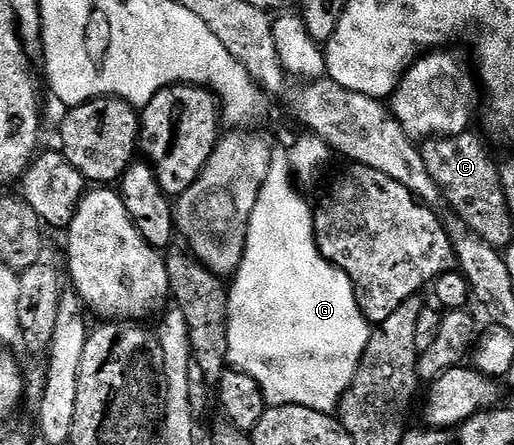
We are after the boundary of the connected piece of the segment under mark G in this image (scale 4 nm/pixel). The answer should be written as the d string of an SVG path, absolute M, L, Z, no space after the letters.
M272 158L257 205L253 205L243 260L233 276L235 284L229 287L226 362L257 383L268 407L305 405L331 413L351 387L373 327L357 305L347 274L320 255L315 244L312 204L297 195L291 183L288 160Z

